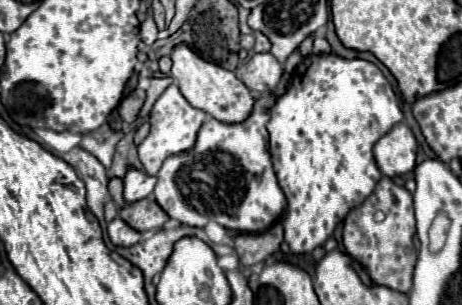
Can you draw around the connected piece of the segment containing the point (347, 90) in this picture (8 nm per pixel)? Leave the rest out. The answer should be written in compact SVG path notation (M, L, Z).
M307 55L299 65L297 69L293 71L291 75L291 83L285 91L285 95L281 95L277 99L277 103L273 105L273 109L269 111L271 113L271 119L267 123L267 131L269 131L269 139L271 139L271 147L269 147L269 153L271 153L271 159L273 159L273 167L275 167L275 175L279 179L279 185L283 189L283 193L287 195L287 213L283 217L283 227L285 227L285 241L289 243L291 251L293 253L311 253L315 247L323 245L335 231L335 227L345 219L345 215L355 209L357 205L361 205L369 193L373 193L377 181L381 179L381 171L377 169L377 163L373 159L373 145L381 139L381 135L385 135L393 125L397 125L399 121L403 121L403 113L399 109L399 101L397 101L397 95L391 87L391 83L385 79L385 75L381 73L381 69L371 63L371 61L365 61L365 59L343 59L339 55Z

